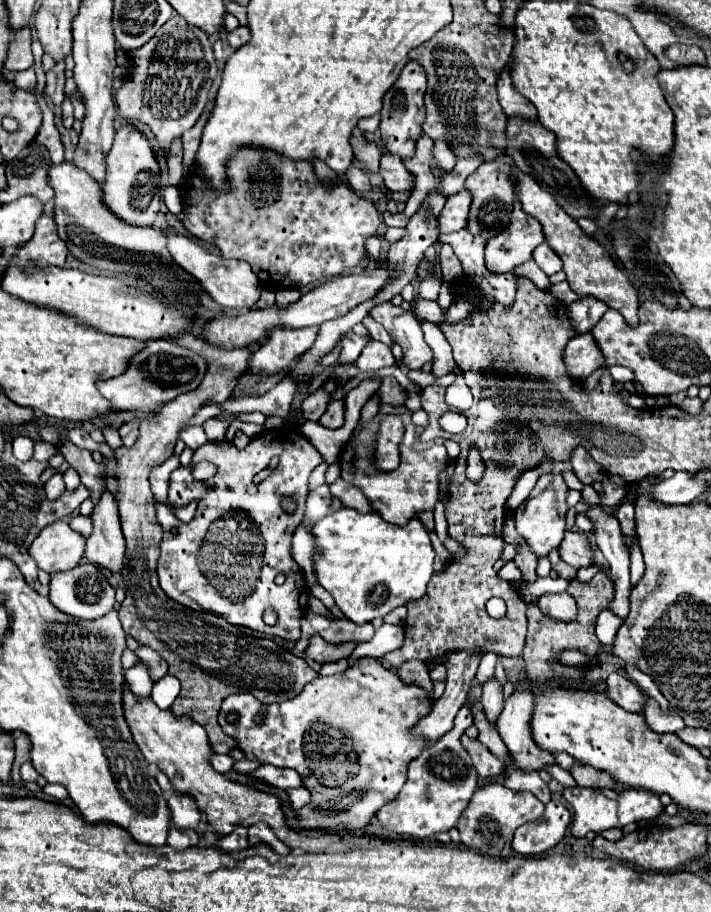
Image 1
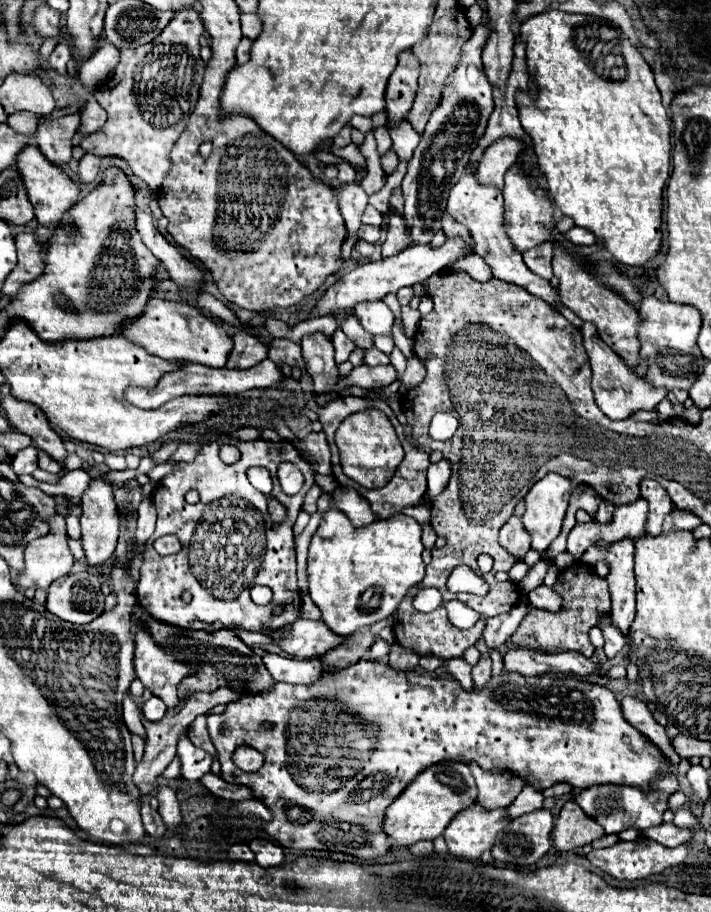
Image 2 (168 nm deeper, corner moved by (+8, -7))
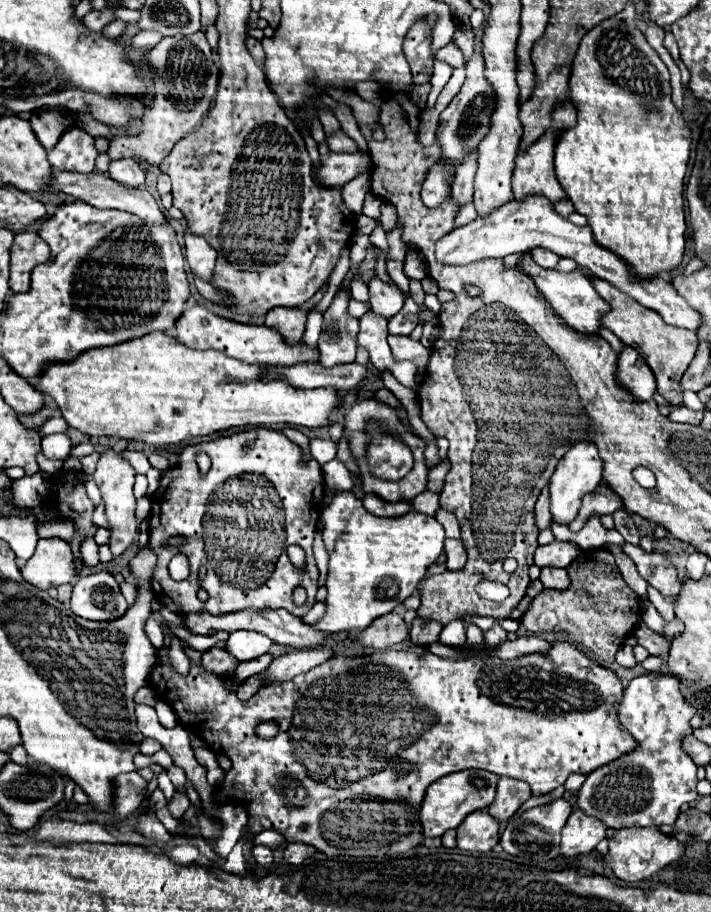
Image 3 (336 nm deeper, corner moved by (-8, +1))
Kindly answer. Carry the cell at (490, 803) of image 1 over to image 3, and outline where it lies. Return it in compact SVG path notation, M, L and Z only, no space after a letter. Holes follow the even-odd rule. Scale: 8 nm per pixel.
M486 810L472 812L472 816L456 828L458 848L468 852L490 852L498 844L498 826L498 820Z

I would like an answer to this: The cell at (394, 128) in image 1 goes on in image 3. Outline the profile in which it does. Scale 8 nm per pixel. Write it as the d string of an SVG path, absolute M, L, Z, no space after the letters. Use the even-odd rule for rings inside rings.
M424 18L412 24L404 38L404 54L412 68L414 84L424 84L432 76L432 28L424 24Z

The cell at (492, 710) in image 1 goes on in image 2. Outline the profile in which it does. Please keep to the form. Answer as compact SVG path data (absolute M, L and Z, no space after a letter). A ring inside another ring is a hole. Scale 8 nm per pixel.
M480 656L480 662L472 668L472 678L476 688L484 688L484 684L488 684L488 680L492 678L492 660Z

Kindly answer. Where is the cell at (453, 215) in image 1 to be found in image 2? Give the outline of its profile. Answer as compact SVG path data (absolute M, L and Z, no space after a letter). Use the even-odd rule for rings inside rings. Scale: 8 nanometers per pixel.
M462 174L462 178L454 184L454 188L450 190L450 196L448 196L448 206L446 206L446 212L452 214L452 218L460 224L464 224L472 238L474 238L474 244L480 246L480 256L488 262L488 266L492 268L492 274L494 278L500 278L500 280L506 280L506 282L512 282L512 284L518 284L522 288L526 288L528 292L532 292L534 296L546 300L552 308L556 308L556 304L560 302L558 298L558 292L550 286L548 280L536 276L534 272L528 272L528 268L524 268L524 260L522 260L522 254L518 250L512 248L506 232L502 230L502 192L494 186L482 186L476 182L474 174Z

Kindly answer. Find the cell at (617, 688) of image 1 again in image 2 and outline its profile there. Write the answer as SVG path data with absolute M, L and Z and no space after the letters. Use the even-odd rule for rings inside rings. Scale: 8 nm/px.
M626 696L626 698L622 698L620 706L622 706L624 718L626 718L636 730L640 730L644 736L648 736L648 738L652 740L652 744L656 744L656 746L668 756L668 760L670 760L672 764L678 764L678 762L680 762L680 756L674 752L674 748L672 748L672 744L670 744L670 738L668 738L666 732L664 732L664 726L660 726L660 724L654 720L652 712L648 710L648 706L646 706L640 698L630 698L630 696Z

